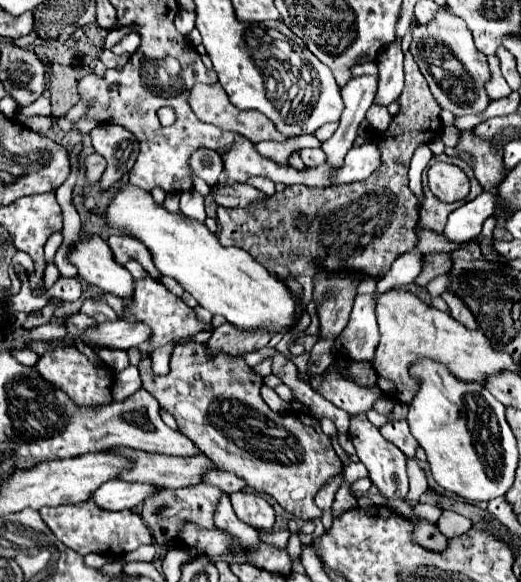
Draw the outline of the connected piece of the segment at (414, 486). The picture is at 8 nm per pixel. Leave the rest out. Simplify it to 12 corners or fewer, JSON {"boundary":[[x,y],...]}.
{"boundary":[[408,459],[408,503],[418,503],[428,481],[414,459]]}

